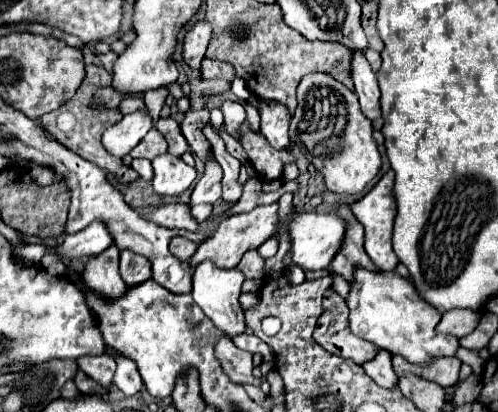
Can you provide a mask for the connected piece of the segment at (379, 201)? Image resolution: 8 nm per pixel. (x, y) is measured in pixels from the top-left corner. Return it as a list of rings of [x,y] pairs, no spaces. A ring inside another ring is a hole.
[[[389,170],[387,174],[383,174],[383,178],[375,184],[375,188],[369,194],[365,194],[359,202],[355,202],[351,206],[353,216],[365,228],[365,252],[369,254],[373,264],[383,272],[393,272],[399,264],[399,258],[395,256],[393,246],[391,246],[393,220],[397,216],[397,202],[395,202],[395,196],[393,196],[393,182],[395,182],[395,174],[393,174],[393,170]]]

